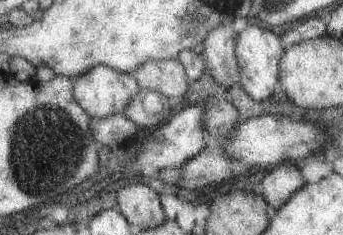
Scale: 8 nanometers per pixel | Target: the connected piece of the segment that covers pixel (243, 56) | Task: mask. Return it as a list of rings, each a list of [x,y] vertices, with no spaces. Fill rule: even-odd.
[[[252,21],[235,37],[235,58],[237,61],[237,74],[239,83],[246,95],[254,101],[268,99],[275,90],[278,81],[278,64],[283,54],[279,37],[269,30],[262,29]]]

